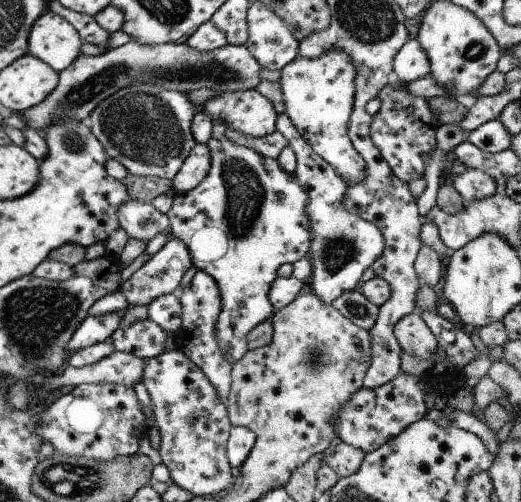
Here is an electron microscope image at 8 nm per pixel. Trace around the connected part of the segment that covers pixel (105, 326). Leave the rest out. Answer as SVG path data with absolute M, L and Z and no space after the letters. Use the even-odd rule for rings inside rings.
M125 309L105 313L96 317L88 315L75 330L71 340L66 344L69 353L103 342L119 328L119 322L125 316Z

